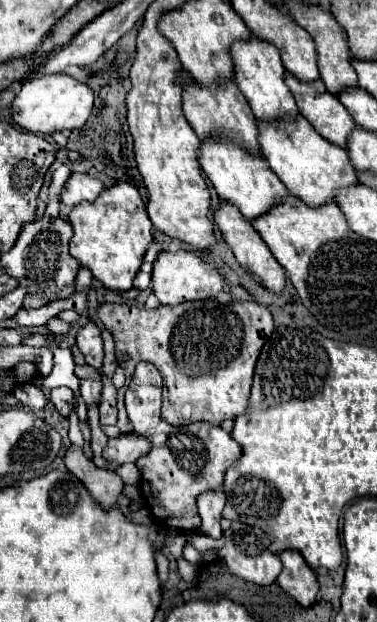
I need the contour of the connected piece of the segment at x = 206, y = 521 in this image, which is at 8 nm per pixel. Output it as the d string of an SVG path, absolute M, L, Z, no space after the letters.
M213 489L209 493L201 493L201 497L197 497L197 507L199 507L199 515L201 515L201 529L209 537L219 539L223 535L223 531L219 527L221 511L225 507L223 489Z

